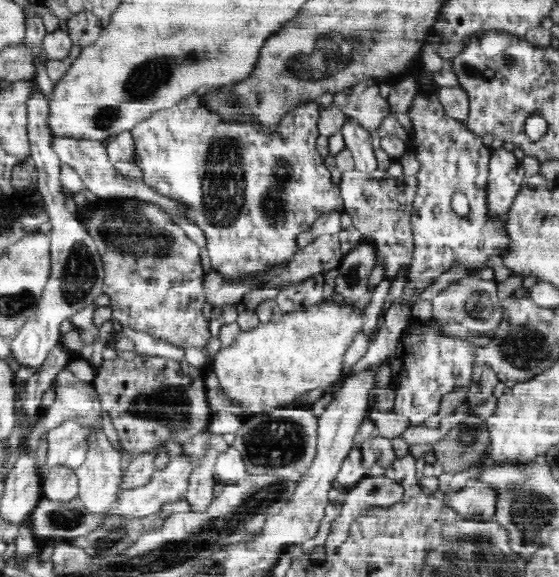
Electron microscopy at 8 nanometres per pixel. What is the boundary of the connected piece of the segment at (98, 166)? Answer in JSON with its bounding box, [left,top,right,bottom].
[49,131,183,214]

